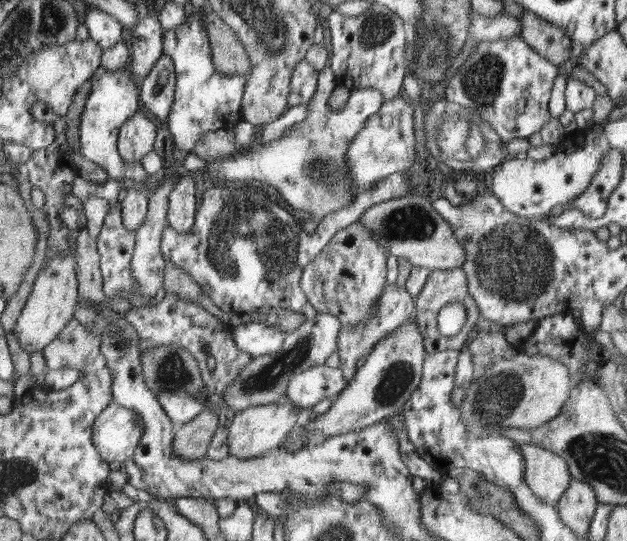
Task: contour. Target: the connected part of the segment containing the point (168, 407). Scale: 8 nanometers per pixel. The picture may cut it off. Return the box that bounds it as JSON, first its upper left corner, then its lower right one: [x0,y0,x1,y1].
[156,390,206,423]

